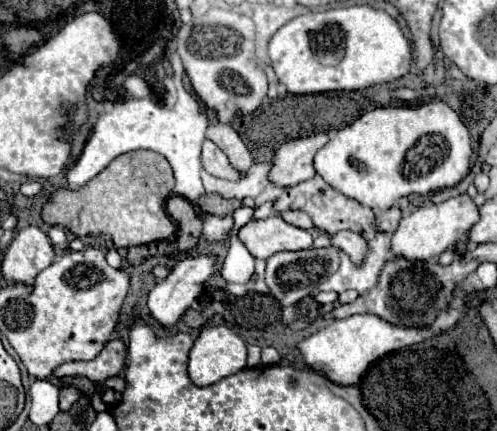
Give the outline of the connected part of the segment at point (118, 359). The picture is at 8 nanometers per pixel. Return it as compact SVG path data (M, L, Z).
M113 338L105 344L105 348L99 352L95 360L89 362L67 362L59 366L53 376L65 378L65 376L87 376L91 382L99 388L105 384L107 378L113 378L123 372L127 358L127 346L121 338Z

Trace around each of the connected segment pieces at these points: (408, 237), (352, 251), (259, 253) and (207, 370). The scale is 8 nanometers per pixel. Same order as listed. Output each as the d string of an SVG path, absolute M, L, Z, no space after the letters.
M469 194L453 196L441 204L429 204L415 208L409 216L405 216L397 230L393 232L391 248L395 254L405 256L407 260L429 260L433 256L441 256L447 248L453 248L457 240L467 234L467 228L473 228L479 222L479 208L469 198Z
M343 230L343 232L335 232L331 234L331 244L337 246L339 250L343 250L345 254L349 254L349 258L359 264L365 256L365 248L367 248L367 242L363 236L359 236L357 232L351 232L351 230Z
M281 216L251 220L239 228L239 240L253 258L267 260L283 250L307 250L313 244L311 232L287 224Z
M225 325L203 328L189 352L189 376L197 386L209 386L247 366L247 346L237 333Z

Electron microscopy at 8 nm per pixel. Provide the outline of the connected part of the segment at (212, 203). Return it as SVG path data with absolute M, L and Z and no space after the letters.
M205 196L199 200L199 206L203 208L203 212L211 212L211 214L231 214L235 208L241 206L239 200L223 200L221 196Z

